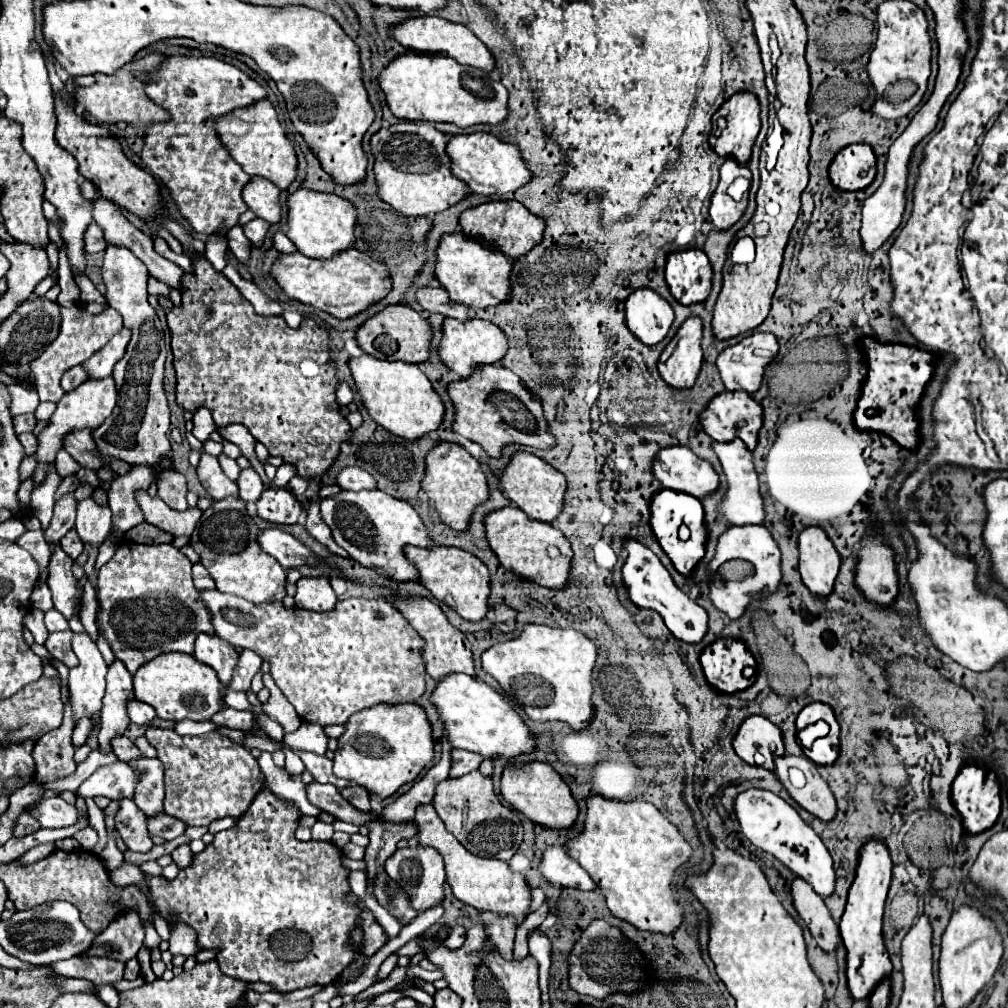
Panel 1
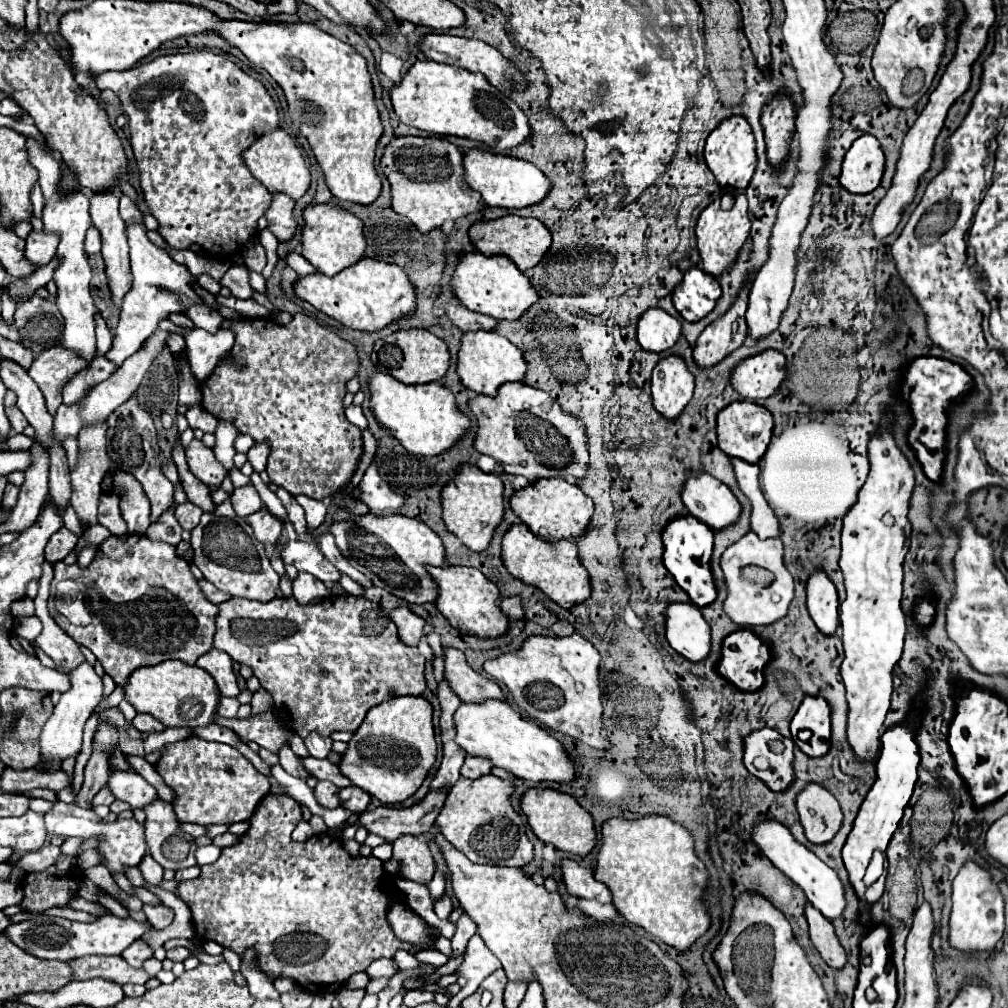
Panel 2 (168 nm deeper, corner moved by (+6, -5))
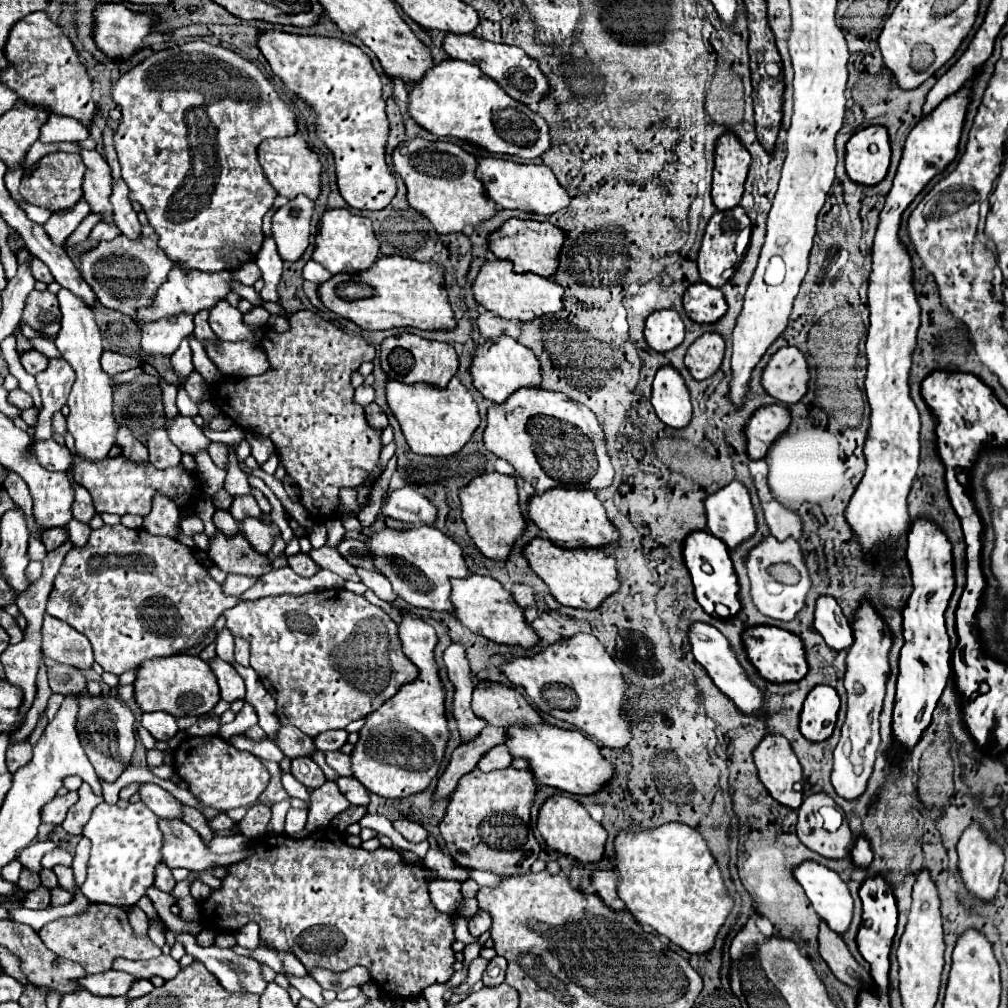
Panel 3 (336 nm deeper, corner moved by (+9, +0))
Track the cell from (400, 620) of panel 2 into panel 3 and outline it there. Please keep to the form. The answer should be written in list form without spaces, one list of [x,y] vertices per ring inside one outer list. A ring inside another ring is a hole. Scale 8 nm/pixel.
[[[401,611],[399,639],[403,643],[403,653],[417,665],[419,677],[403,685],[375,713],[365,717],[359,741],[351,753],[353,777],[361,781],[365,789],[385,799],[403,799],[423,791],[435,777],[449,739],[443,705],[445,691],[437,677],[439,665],[433,661],[433,647],[437,643],[435,629],[409,611]]]

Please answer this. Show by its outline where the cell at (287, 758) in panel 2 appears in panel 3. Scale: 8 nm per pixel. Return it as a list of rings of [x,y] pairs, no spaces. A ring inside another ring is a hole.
[[[295,757],[295,759],[291,759],[291,775],[299,783],[303,783],[307,789],[315,789],[315,787],[325,783],[325,773],[309,757]]]

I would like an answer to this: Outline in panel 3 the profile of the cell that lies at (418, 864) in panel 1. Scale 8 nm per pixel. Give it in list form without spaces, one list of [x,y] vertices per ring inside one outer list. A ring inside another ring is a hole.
[[[399,819],[393,823],[393,827],[411,843],[421,843],[429,837],[429,833],[415,821],[409,821],[409,819]]]

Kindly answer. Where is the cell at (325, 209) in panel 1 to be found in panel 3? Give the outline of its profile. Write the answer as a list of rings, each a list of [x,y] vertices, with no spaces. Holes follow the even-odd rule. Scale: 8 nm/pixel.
[[[327,209],[321,215],[319,231],[315,235],[315,251],[313,261],[321,263],[329,273],[359,273],[363,269],[369,269],[373,261],[379,255],[379,241],[373,235],[371,221],[367,217],[355,215],[349,209]]]

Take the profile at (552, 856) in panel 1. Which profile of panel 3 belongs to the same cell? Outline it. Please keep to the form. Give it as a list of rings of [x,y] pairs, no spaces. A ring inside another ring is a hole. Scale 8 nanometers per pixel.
[[[601,869],[593,871],[591,885],[597,891],[597,895],[601,897],[601,901],[605,905],[609,905],[611,909],[623,909],[625,907],[617,895],[617,889],[615,889],[615,871],[601,871]]]

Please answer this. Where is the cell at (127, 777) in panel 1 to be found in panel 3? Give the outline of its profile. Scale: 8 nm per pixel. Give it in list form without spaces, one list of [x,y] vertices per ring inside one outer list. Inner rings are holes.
[[[141,783],[139,785],[141,801],[161,819],[179,819],[181,817],[181,803],[163,787],[155,783]]]

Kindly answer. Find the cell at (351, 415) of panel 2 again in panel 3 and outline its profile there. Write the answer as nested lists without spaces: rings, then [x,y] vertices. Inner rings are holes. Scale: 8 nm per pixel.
[[[357,387],[355,395],[353,395],[353,403],[361,405],[361,407],[373,403],[373,387]]]

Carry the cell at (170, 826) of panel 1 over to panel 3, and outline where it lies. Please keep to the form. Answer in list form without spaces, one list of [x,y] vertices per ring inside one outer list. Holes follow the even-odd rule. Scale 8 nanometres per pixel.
[[[221,813],[221,815],[215,815],[213,819],[207,819],[207,825],[209,825],[209,829],[213,829],[213,831],[229,831],[235,823],[233,823],[225,813]]]

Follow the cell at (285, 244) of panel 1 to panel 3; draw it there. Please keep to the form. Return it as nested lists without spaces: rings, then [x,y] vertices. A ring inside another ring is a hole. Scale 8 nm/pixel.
[[[309,259],[307,263],[305,263],[305,267],[303,267],[303,279],[307,279],[307,281],[313,281],[313,283],[323,283],[323,281],[327,281],[331,277],[331,273],[329,271],[325,271],[319,263],[315,263],[313,259]]]

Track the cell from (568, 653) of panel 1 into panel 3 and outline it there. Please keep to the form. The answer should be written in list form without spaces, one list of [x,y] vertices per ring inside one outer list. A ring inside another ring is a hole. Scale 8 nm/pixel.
[[[577,633],[569,639],[543,647],[531,657],[507,659],[501,671],[515,687],[525,689],[531,705],[537,711],[575,725],[599,745],[617,749],[629,743],[629,721],[621,711],[625,679],[611,661],[611,655],[593,635]]]

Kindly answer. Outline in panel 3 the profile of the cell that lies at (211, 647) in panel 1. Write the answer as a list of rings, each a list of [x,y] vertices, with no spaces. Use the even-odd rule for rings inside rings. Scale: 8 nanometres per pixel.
[[[213,657],[207,663],[217,677],[217,683],[219,683],[219,689],[221,689],[221,699],[231,703],[235,699],[245,697],[245,685],[243,685],[243,679],[239,677],[239,673],[235,671],[235,667],[221,661],[219,657]]]

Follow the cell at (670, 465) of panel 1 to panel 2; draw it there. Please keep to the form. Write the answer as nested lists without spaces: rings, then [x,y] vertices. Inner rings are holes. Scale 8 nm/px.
[[[706,472],[686,480],[682,502],[694,518],[710,526],[714,532],[736,524],[742,512],[742,504],[732,490]]]

